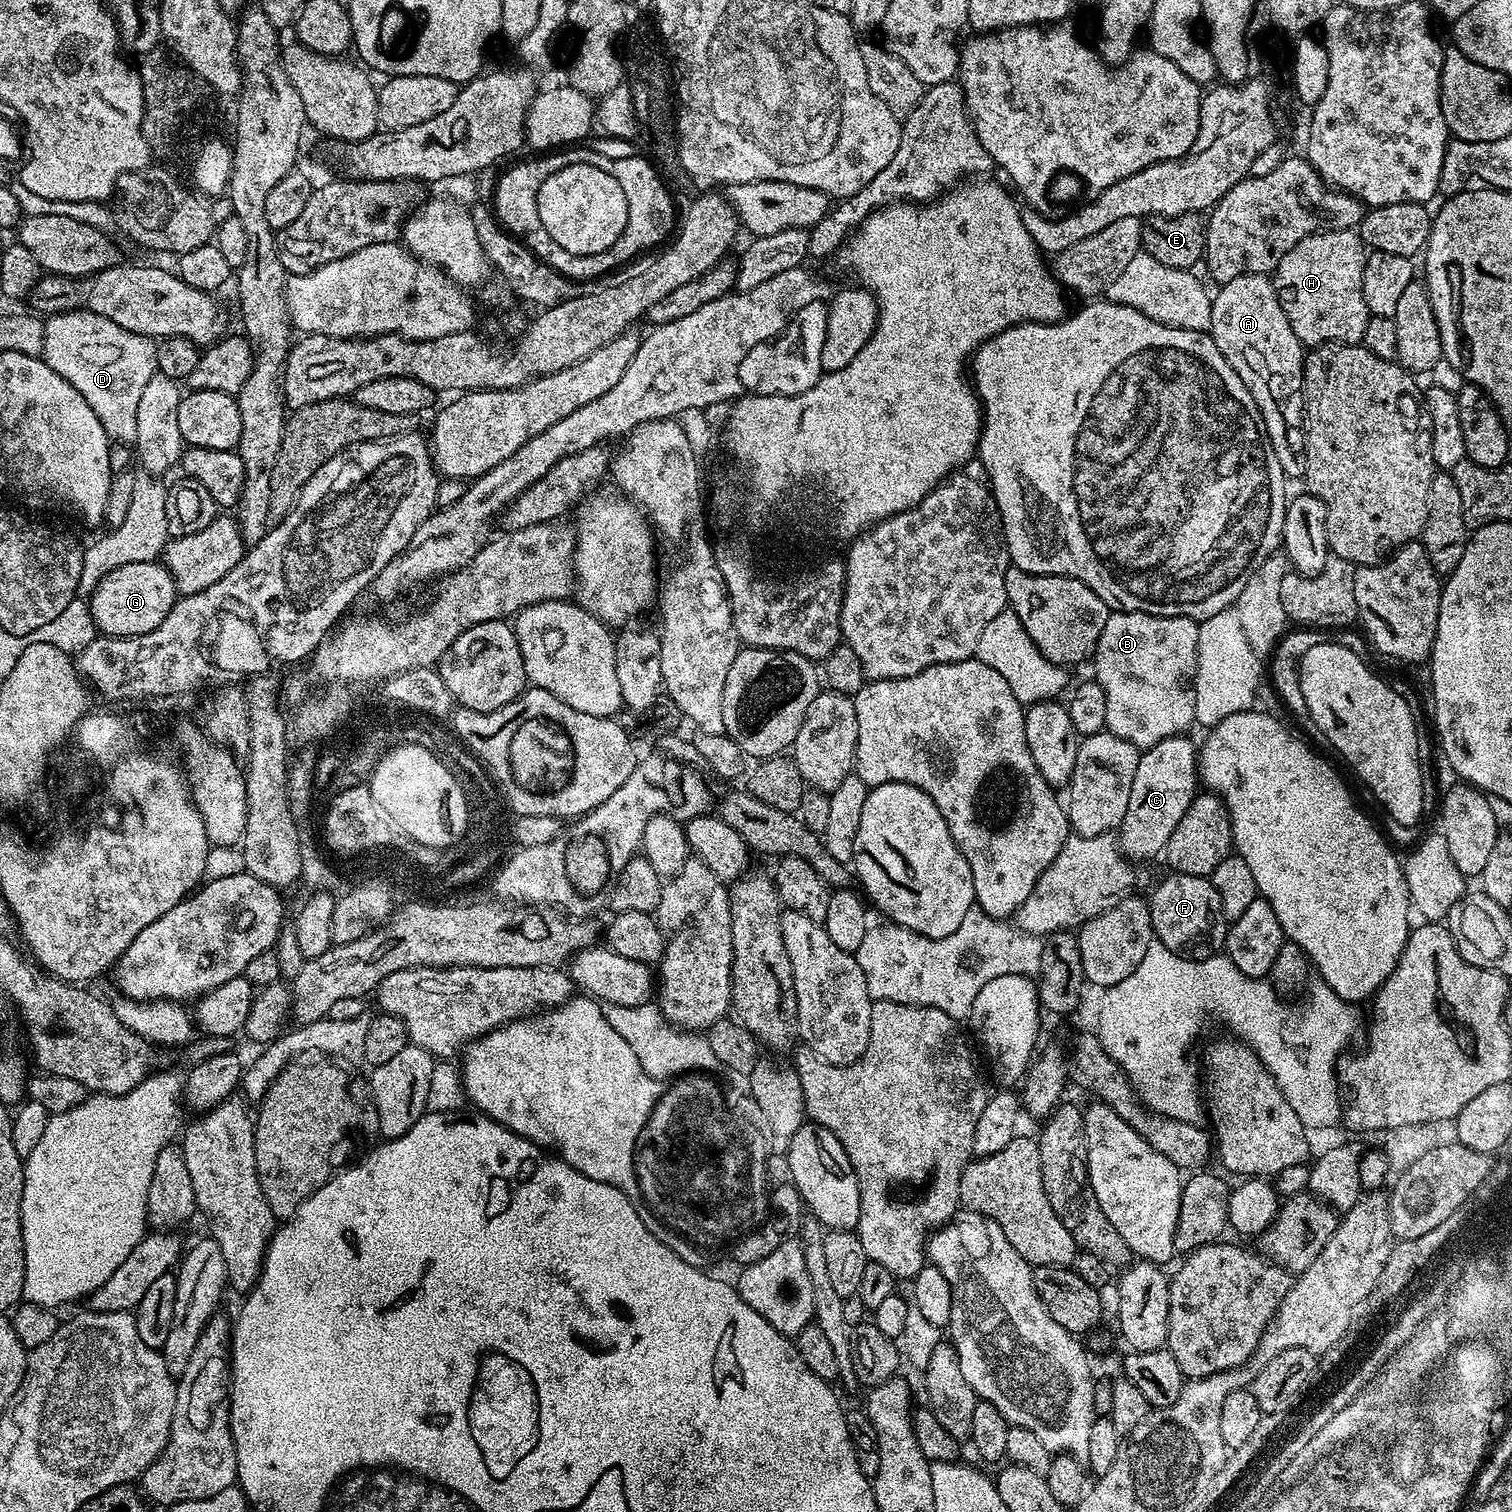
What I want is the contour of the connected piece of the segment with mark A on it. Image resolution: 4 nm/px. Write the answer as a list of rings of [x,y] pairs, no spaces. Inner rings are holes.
[[[1267,275],[1239,276],[1219,285],[1212,296],[1212,341],[1242,378],[1262,414],[1270,446],[1285,477],[1303,477],[1306,470],[1302,393],[1304,391],[1305,345],[1290,330],[1290,322],[1276,297],[1276,288]]]

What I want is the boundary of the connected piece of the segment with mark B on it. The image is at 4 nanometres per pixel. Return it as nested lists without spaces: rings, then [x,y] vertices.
[[[1109,611],[1106,626],[1102,626],[1102,638],[1098,638],[1098,646],[1094,657],[1096,672],[1094,679],[1100,683],[1102,690],[1106,690],[1106,729],[1118,738],[1126,738],[1138,749],[1146,749],[1162,742],[1171,736],[1187,733],[1188,727],[1193,727],[1196,719],[1196,663],[1198,662],[1198,623],[1188,616],[1155,616],[1145,612],[1117,612]]]

